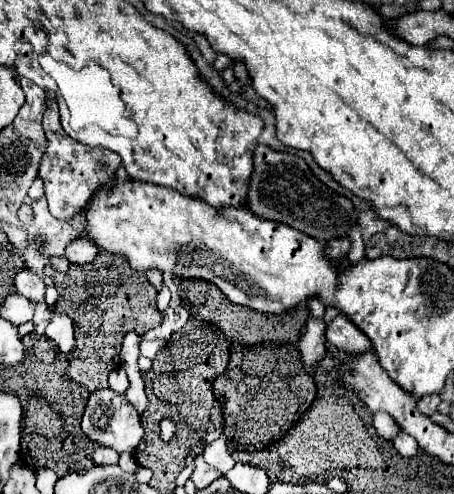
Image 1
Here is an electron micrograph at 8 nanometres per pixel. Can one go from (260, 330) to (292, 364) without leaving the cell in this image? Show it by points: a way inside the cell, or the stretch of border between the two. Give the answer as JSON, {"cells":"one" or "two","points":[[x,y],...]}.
{"cells":"two","points":[[231,348],[240,345],[252,346],[253,344],[260,344],[261,342],[278,342],[281,344],[290,342],[293,344],[297,344]]}

